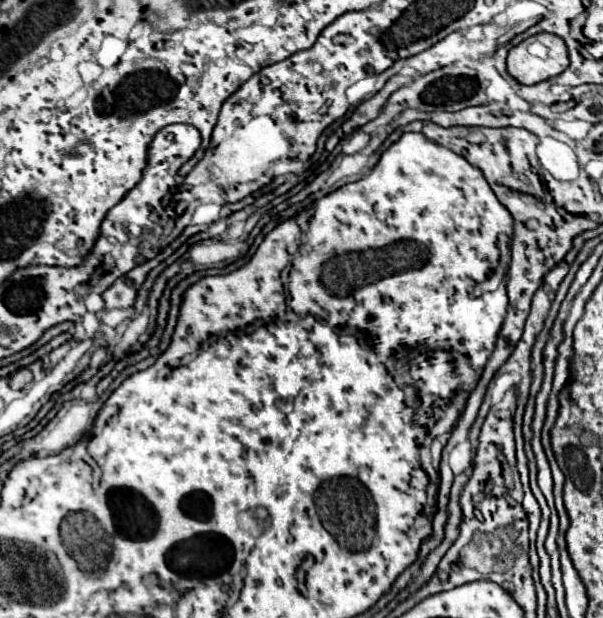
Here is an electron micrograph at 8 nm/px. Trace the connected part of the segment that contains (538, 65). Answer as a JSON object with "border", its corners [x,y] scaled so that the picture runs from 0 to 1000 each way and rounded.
{"border":[[[894,53],[844,83],[841,112],[871,138],[914,128],[944,108],[940,73],[917,53]]]}

